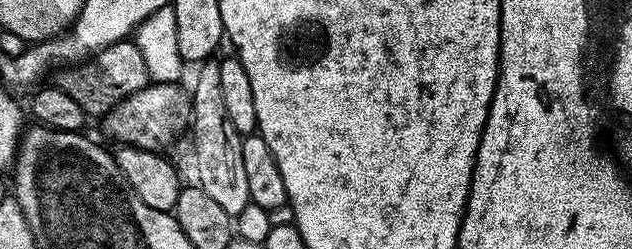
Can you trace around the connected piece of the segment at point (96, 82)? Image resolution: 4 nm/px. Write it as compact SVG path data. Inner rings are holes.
M133 40L111 44L107 48L96 51L95 56L84 62L58 69L56 74L55 85L60 90L68 92L87 116L93 116L93 114L104 116L111 108L115 108L115 104L139 92L151 82L149 64Z

